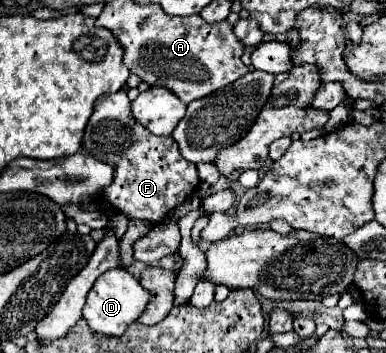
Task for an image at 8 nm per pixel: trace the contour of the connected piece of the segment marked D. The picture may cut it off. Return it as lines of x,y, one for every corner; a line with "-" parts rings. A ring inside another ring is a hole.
116,267
116,269
102,273
96,279
94,287
88,293
86,305
84,305
84,319
88,321
92,331
102,333
102,335
120,337
124,335
128,325
134,323
142,315
148,301
150,301
150,293
140,285
140,281
134,275
130,275
126,269

